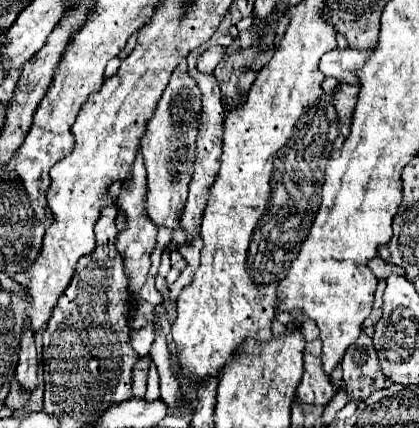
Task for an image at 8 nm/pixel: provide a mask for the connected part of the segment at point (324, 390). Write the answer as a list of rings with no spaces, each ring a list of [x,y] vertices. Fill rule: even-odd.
[[[321,340],[307,342],[305,346],[305,372],[297,388],[297,400],[303,404],[321,404],[325,406],[333,396],[331,378],[323,372],[321,366]]]

